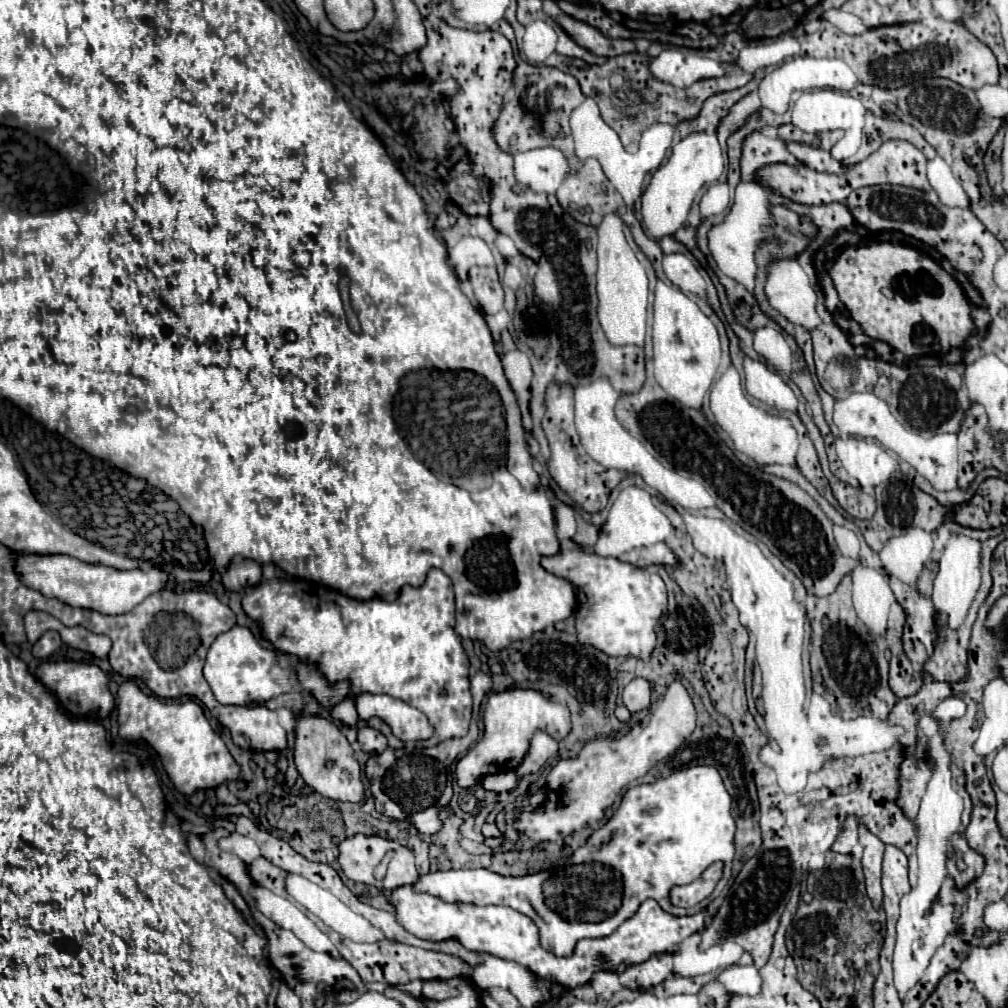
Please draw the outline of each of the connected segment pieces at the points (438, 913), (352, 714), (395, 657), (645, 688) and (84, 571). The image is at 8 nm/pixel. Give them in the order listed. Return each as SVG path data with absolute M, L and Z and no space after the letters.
M412 886L396 888L392 892L392 906L398 916L398 924L402 924L410 934L422 940L442 942L456 938L468 950L484 952L502 960L514 960L532 970L536 976L570 988L590 982L592 974L600 970L622 974L628 966L648 960L652 954L670 952L684 938L704 928L704 912L698 912L694 916L672 916L664 912L656 900L646 900L638 908L638 912L610 936L580 940L570 956L558 958L540 946L538 926L528 916L506 906L478 908L474 904L448 904L444 900L438 900L436 896L414 892Z
M347 697L342 702L338 702L332 710L330 710L330 716L338 722L342 722L343 725L354 727L354 722L359 720L355 703L352 697Z
M432 568L426 582L418 588L404 586L394 602L382 598L360 602L310 580L272 578L246 588L242 610L260 624L262 638L272 642L278 652L294 654L300 660L318 664L318 672L326 676L328 684L346 680L353 695L362 692L388 694L424 712L434 728L434 736L418 742L416 745L421 749L436 746L454 736L466 736L472 710L470 662L458 634L454 632L454 592L450 578L442 570Z
M634 678L626 688L624 688L624 694L622 694L622 700L624 700L624 706L636 714L644 708L650 706L650 684L646 678Z
M22 554L18 560L18 572L22 574L22 580L42 592L48 598L58 598L70 606L76 608L88 608L96 610L102 614L118 616L130 612L136 604L140 604L144 598L152 596L154 592L164 590L168 572L160 568L150 568L150 570L114 570L108 566L96 566L96 564L86 564L80 562L72 556L36 556L36 554Z

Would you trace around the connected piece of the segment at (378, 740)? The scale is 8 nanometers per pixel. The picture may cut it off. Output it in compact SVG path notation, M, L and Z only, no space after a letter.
M370 726L358 728L358 744L368 754L378 754L378 752L382 752L388 746L384 734L374 730L374 728L370 728Z

